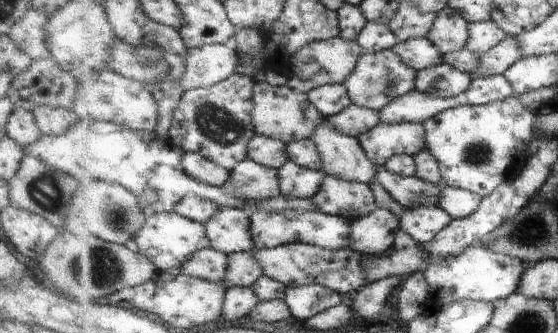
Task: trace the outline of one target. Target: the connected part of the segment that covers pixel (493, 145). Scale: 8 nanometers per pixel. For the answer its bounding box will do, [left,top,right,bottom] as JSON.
[424,96,538,197]

